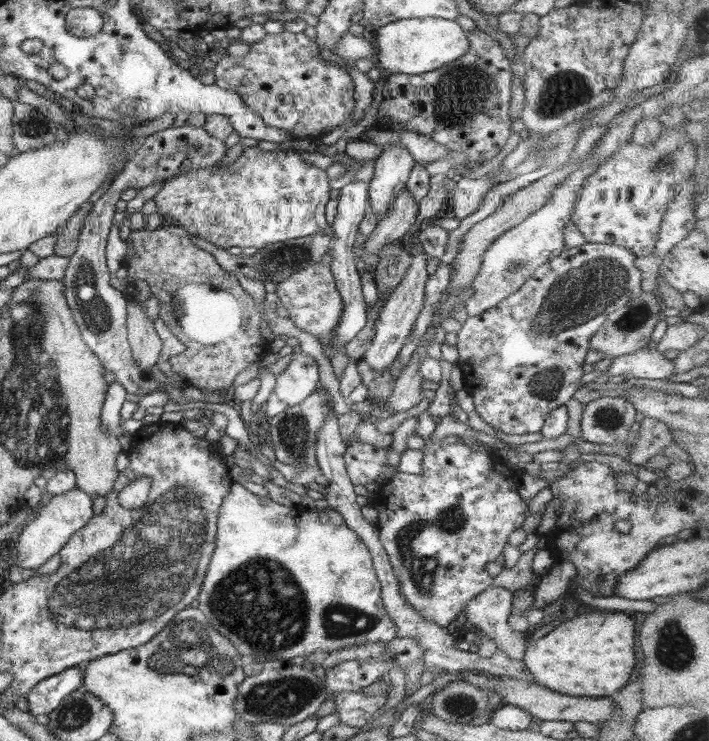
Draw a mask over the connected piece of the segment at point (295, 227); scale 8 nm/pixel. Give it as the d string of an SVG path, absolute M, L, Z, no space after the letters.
M257 146L244 149L240 157L228 167L212 167L189 170L164 182L153 197L163 226L182 227L191 235L198 235L208 242L228 249L239 246L246 252L264 248L267 244L284 242L291 238L325 234L333 240L331 224L326 222L326 204L330 200L330 180L322 170L300 159L298 151L268 151Z

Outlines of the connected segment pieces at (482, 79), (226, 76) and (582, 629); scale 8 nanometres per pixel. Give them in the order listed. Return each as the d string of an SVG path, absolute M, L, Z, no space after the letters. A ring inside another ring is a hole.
M476 30L468 32L467 37L469 38L468 50L462 55L462 58L458 58L458 60L454 60L454 62L450 62L450 64L442 66L442 68L438 70L434 70L433 72L426 72L426 74L422 75L395 73L388 76L385 79L384 88L386 96L380 103L377 121L371 125L371 129L374 128L379 130L386 130L388 128L390 131L399 130L400 126L404 124L404 130L406 131L417 132L418 134L429 136L434 142L445 146L451 152L463 152L466 155L468 164L484 163L486 160L490 160L490 158L496 156L496 154L498 154L498 152L504 148L506 140L510 138L510 134L513 133L511 125L513 119L511 119L508 115L508 110L510 110L510 100L512 100L513 72L511 71L511 60L508 59L506 50L504 50L500 43L494 40L490 34L487 34L482 30Z
M284 31L279 34L267 34L264 38L262 38L258 42L254 42L251 44L251 49L248 54L244 56L234 56L233 54L228 54L228 56L224 56L222 60L216 64L216 68L214 68L213 72L216 76L216 80L214 84L216 86L220 86L221 88L225 88L226 90L233 90L237 92L242 100L245 102L245 105L252 111L255 112L260 118L264 121L266 126L271 126L272 128L279 128L280 130L287 130L294 135L294 139L298 140L311 140L311 141L319 141L320 138L326 134L326 132L332 132L332 130L336 130L339 126L345 126L353 118L354 114L354 83L349 74L349 68L345 69L344 67L336 67L334 64L331 66L327 66L325 60L320 61L318 56L315 56L315 53L319 52L319 44L313 38L310 39L308 36L304 35L304 33L300 32L298 34L291 33L288 31Z
M594 610L572 617L527 645L523 658L536 682L569 696L610 697L628 684L636 666L634 619L627 612Z

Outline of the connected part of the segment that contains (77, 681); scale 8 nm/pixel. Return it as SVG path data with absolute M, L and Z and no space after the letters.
M85 665L68 668L68 670L38 682L38 686L34 686L34 689L26 694L29 712L35 717L52 712L64 697L84 686L84 669Z

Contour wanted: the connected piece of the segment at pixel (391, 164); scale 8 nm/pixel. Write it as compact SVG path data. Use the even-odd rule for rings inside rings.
M387 144L374 160L374 175L368 187L370 210L376 219L386 216L390 203L405 190L414 158L403 146Z

